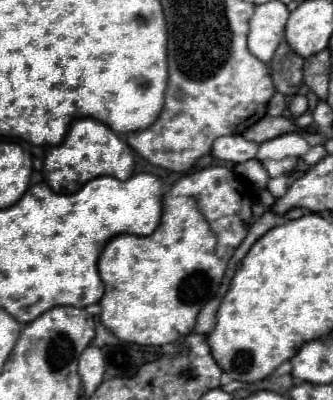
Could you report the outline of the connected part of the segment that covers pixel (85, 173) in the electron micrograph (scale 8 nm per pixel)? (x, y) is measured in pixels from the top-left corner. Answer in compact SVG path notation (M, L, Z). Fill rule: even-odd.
M76 118L70 124L70 130L62 144L52 146L46 152L42 174L46 178L46 184L60 194L72 194L84 186L84 182L96 178L96 176L114 176L118 180L130 178L134 172L134 154L130 146L114 134L108 126L102 122L96 122L94 118Z

